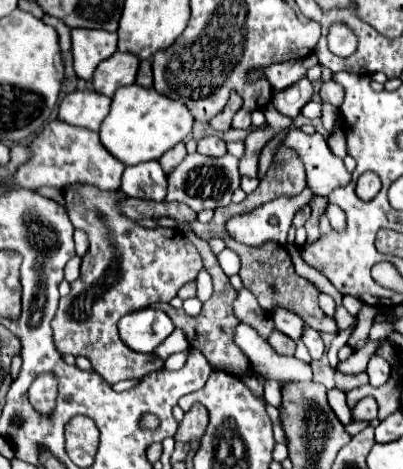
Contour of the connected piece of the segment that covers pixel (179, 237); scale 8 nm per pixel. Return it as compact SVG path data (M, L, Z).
M72 183L64 189L64 199L72 225L88 233L90 249L82 257L80 283L84 289L72 289L66 297L60 297L58 311L52 319L56 349L62 355L82 355L90 359L94 371L110 385L162 369L164 361L152 353L140 355L128 349L120 341L116 325L118 319L132 311L154 303L170 303L184 283L196 279L202 269L200 253L188 237L176 229L148 229L128 219L120 211L120 205L128 199L120 189L102 191L86 183Z

